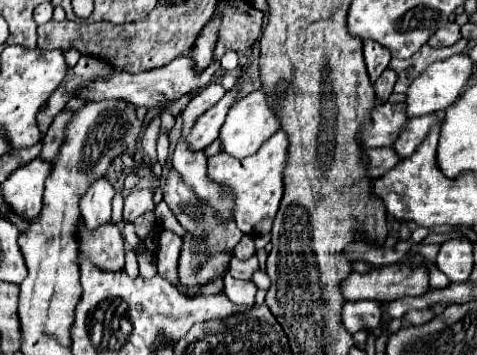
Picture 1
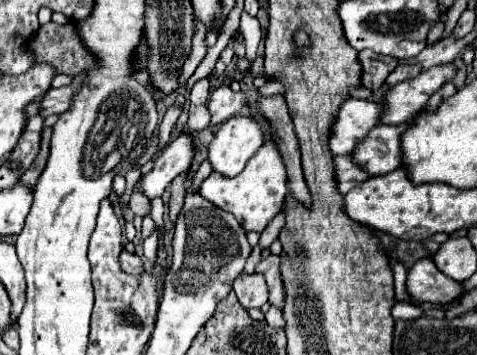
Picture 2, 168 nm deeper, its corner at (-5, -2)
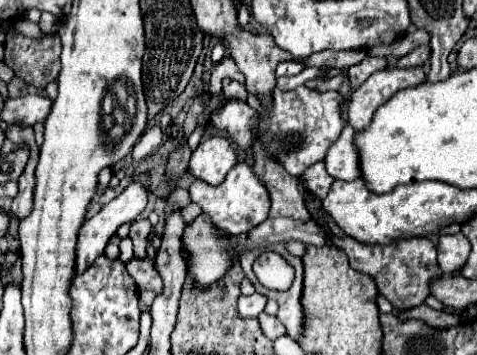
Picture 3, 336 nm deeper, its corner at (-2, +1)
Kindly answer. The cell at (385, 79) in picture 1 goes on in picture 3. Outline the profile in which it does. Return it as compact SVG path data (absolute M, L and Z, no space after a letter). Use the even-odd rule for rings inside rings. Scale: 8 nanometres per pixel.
M421 45L421 47L417 47L417 49L413 49L409 55L405 55L405 57L401 57L399 61L397 61L397 67L399 69L409 69L409 67L419 67L419 65L423 65L427 59L429 59L429 47L425 47L425 45Z

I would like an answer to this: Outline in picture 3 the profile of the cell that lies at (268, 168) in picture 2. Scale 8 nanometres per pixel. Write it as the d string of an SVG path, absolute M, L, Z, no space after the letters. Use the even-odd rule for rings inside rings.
M237 163L225 177L225 181L217 187L195 179L193 185L189 187L189 195L191 201L197 203L201 207L203 213L207 213L211 217L211 221L225 229L229 235L241 235L241 233L249 233L253 227L257 227L259 223L263 223L269 217L269 191L265 187L265 183L257 177L257 173L253 171L251 165Z

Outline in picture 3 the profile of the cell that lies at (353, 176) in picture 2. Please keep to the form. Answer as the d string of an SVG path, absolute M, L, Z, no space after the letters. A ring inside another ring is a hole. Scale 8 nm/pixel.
M319 161L319 163L311 165L311 167L299 177L301 187L307 189L307 191L311 191L313 197L315 197L315 201L323 199L323 197L329 193L333 181L335 181L335 179L333 179L333 177L327 173L327 169L325 169L325 161Z

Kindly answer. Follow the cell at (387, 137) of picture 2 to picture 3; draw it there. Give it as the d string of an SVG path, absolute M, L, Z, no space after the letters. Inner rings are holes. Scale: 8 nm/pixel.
M347 125L339 141L327 151L325 165L335 179L355 181L361 177L361 161L359 161L359 149L355 145L355 137L357 131L351 129L351 125Z

